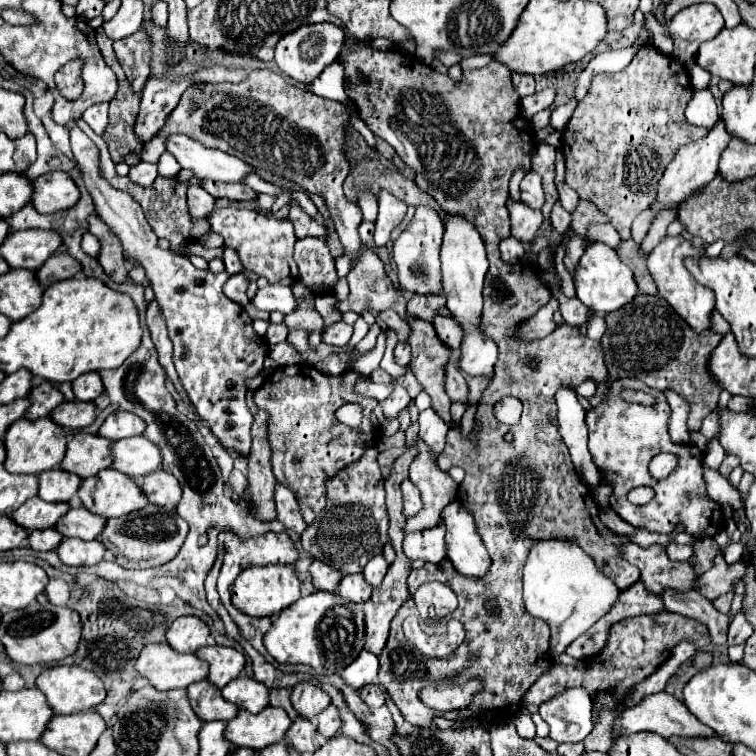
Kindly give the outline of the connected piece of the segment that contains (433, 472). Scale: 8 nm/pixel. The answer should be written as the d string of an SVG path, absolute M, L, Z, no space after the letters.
M421 438L415 440L413 446L419 450L419 456L409 466L409 480L421 490L423 508L407 520L405 532L423 532L431 530L439 522L443 504L449 504L455 498L459 484L449 476L449 472L439 468L437 458L433 458L435 454L427 444L423 444Z

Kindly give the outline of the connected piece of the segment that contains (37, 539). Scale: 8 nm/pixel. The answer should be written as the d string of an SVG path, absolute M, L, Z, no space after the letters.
M57 528L29 532L29 546L33 550L41 550L41 552L55 550L61 544L61 540L63 540L63 536L57 532Z

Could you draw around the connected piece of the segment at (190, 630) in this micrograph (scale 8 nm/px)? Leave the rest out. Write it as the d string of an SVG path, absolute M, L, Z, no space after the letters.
M181 616L167 630L167 642L177 652L197 652L207 646L211 630L199 616Z

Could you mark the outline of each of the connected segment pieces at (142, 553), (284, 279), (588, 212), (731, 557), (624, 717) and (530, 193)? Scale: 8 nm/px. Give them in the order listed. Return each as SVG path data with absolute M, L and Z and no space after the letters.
M147 504L139 512L109 518L107 528L101 534L101 542L107 546L107 550L115 554L115 560L123 568L155 568L167 564L179 554L187 538L187 532L189 532L187 522L173 508Z
M221 208L211 214L211 230L225 238L227 248L235 248L245 270L267 278L269 284L291 284L293 266L293 224L289 218L267 218L253 210Z
M579 198L577 208L571 212L571 222L573 222L573 230L579 236L587 238L589 226L593 226L593 224L607 224L609 218L605 218L605 214L591 200Z
M721 537L717 543L719 548L724 551L724 559L727 564L735 563L742 556L746 547L741 542L728 543L727 538L723 537Z
M657 692L651 696L645 696L637 706L627 708L627 712L621 712L621 718L615 724L615 734L635 734L635 732L655 732L661 734L663 738L671 738L671 736L681 736L681 738L713 738L717 736L717 732L713 732L711 728L707 728L705 724L701 724L699 720L695 720L695 716L689 714L687 706L683 706L677 698L673 698L667 692Z
M527 172L521 180L521 200L531 208L541 208L545 202L545 194L541 188L541 176L537 172Z

